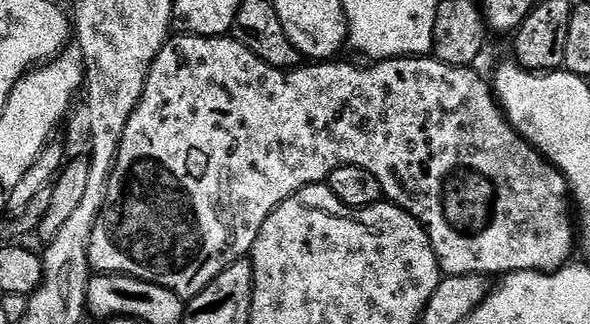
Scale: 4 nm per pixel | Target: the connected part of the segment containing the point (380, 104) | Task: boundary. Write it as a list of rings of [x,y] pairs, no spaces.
[[[176,34],[168,39],[150,66],[144,83],[144,93],[128,119],[120,149],[116,152],[116,161],[112,163],[112,172],[108,175],[107,186],[104,187],[104,205],[96,216],[92,227],[92,239],[88,245],[91,267],[100,274],[132,276],[135,280],[144,280],[147,284],[157,284],[181,298],[196,296],[223,268],[241,259],[240,244],[254,243],[268,215],[283,200],[312,184],[325,183],[328,175],[344,164],[358,166],[374,174],[374,178],[378,178],[381,193],[403,212],[409,212],[424,227],[436,259],[440,262],[441,273],[445,277],[483,278],[488,275],[499,277],[501,274],[513,272],[554,272],[569,263],[568,255],[571,254],[572,248],[568,245],[568,227],[571,224],[573,227],[574,220],[573,217],[572,220],[568,217],[570,200],[566,195],[564,178],[523,136],[517,134],[505,116],[493,89],[489,85],[487,88],[472,73],[471,67],[455,68],[435,58],[382,60],[369,63],[369,68],[355,68],[352,64],[336,63],[340,62],[320,62],[315,66],[308,66],[312,68],[297,66],[285,71],[270,66],[262,58],[246,50],[246,46],[242,46],[242,42],[231,35]]]

